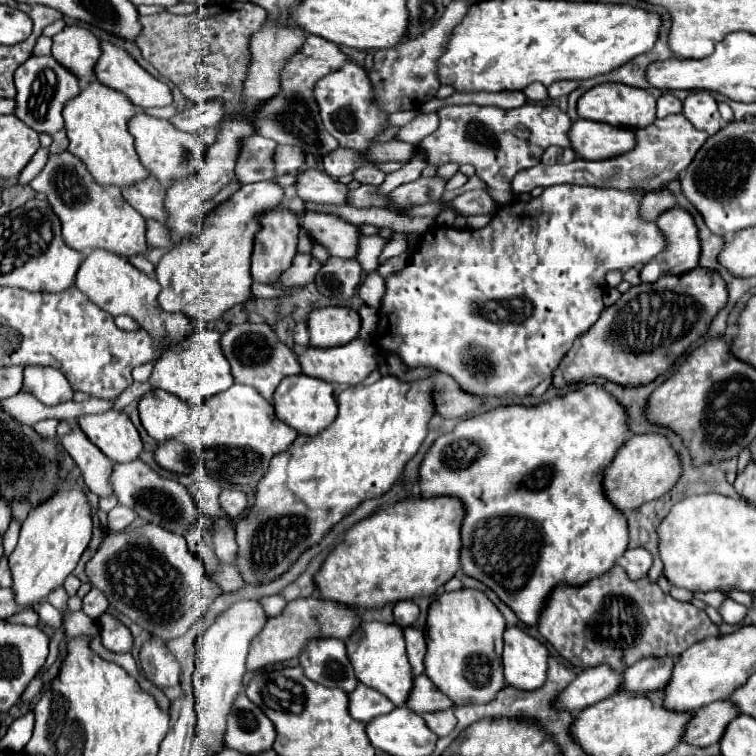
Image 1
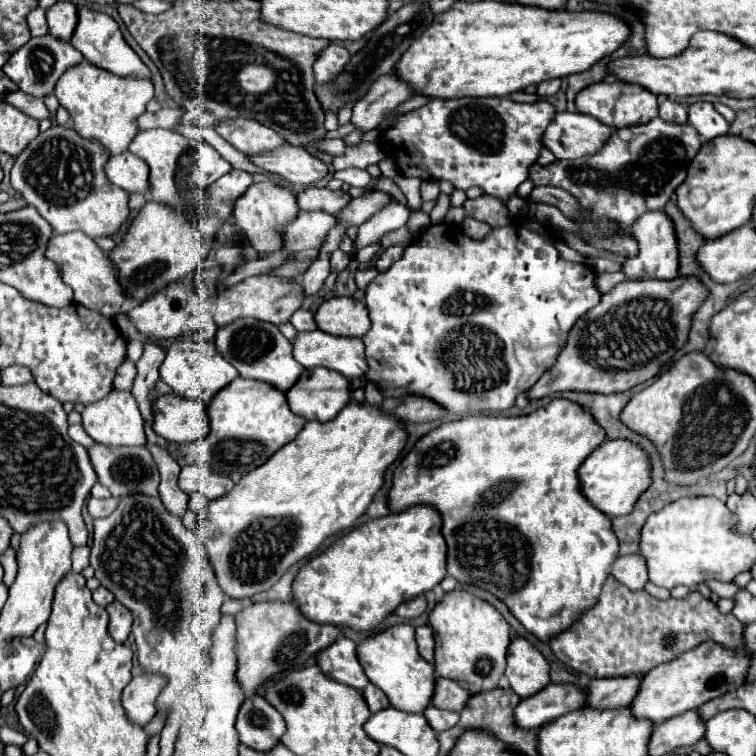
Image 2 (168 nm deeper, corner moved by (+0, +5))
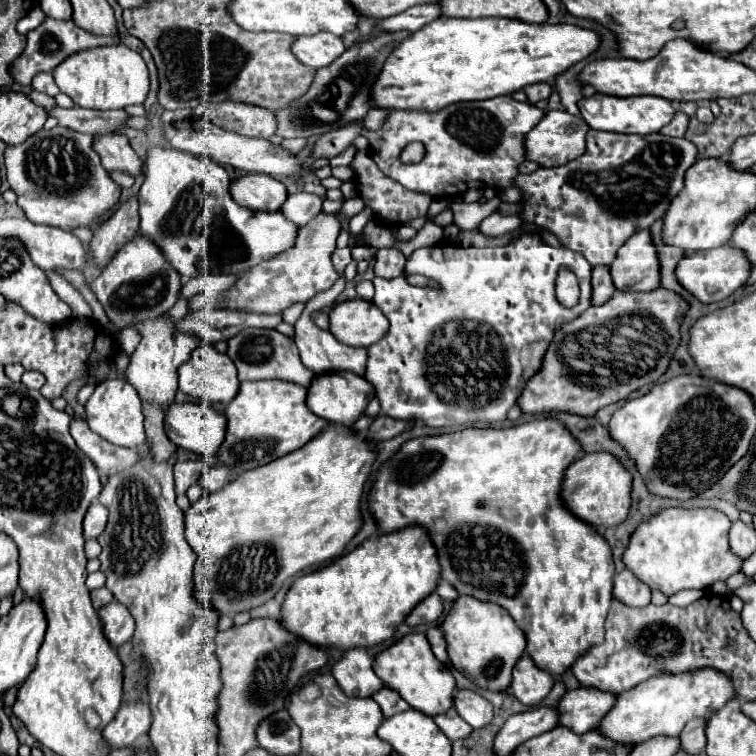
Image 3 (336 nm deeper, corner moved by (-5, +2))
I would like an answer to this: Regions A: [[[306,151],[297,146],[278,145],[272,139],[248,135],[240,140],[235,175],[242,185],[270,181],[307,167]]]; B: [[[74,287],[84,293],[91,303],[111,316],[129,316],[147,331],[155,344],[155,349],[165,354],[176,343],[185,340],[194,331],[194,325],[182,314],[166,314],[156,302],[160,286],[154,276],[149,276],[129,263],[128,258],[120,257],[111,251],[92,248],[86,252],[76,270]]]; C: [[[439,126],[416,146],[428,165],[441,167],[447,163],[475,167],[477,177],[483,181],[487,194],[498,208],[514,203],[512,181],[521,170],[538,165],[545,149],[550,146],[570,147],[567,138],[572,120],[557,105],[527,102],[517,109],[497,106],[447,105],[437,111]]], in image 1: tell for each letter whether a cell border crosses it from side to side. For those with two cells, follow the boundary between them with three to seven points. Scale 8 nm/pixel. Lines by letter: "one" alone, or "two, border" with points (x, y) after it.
A: two, border (278, 145), (273, 154), (276, 176)
B: one
C: one

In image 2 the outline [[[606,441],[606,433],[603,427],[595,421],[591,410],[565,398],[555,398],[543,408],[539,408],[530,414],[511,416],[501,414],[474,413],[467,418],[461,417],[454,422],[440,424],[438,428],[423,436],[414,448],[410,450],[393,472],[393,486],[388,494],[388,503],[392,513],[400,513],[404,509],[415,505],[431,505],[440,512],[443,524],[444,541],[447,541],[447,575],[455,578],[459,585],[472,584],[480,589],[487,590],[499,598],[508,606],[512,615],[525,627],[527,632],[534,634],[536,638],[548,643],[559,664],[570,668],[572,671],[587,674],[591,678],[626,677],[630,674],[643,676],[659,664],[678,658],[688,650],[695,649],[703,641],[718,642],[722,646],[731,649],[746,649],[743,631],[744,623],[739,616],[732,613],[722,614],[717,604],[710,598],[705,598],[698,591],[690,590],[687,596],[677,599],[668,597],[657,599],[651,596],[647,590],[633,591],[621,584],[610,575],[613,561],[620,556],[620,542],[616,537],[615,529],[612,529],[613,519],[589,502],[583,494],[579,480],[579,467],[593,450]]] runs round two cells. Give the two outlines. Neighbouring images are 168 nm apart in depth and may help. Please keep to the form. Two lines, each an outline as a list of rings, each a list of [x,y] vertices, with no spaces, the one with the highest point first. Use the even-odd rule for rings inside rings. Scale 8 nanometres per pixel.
[[[555,398],[543,408],[526,416],[474,413],[467,418],[461,417],[454,422],[440,424],[438,428],[428,432],[410,452],[401,458],[401,462],[393,472],[393,486],[388,494],[390,510],[392,513],[400,513],[415,505],[431,505],[439,510],[444,541],[447,541],[448,549],[447,575],[455,578],[459,585],[472,584],[497,596],[508,606],[512,615],[523,624],[527,632],[534,634],[544,643],[548,643],[554,634],[566,630],[582,612],[593,607],[604,582],[610,576],[613,561],[620,556],[619,538],[616,537],[615,529],[612,529],[613,519],[589,502],[587,496],[583,494],[579,480],[581,463],[585,462],[587,456],[604,441],[606,441],[605,430],[595,421],[591,410],[565,398]]]
[[[610,575],[604,582],[593,607],[582,612],[566,630],[554,634],[548,645],[559,664],[576,673],[587,674],[591,678],[626,677],[636,673],[643,676],[659,664],[669,662],[687,653],[688,650],[695,649],[695,646],[703,641],[718,642],[732,651],[746,649],[747,645],[743,638],[744,623],[740,622],[739,616],[732,613],[722,614],[717,607],[718,605],[710,598],[705,598],[695,590],[690,590],[687,596],[681,599],[674,597],[657,599],[647,590],[627,589],[627,586]]]

